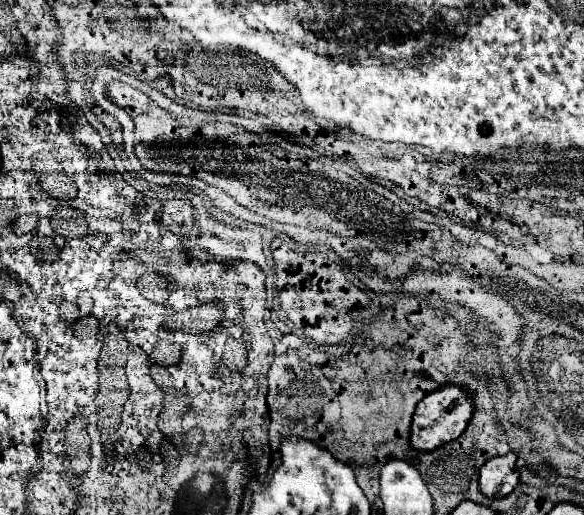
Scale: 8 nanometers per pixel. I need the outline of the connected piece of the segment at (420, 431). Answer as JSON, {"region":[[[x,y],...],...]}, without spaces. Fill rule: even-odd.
{"region":[[[442,385],[440,389],[428,393],[418,403],[418,407],[414,411],[414,419],[412,419],[410,443],[418,451],[432,451],[448,441],[458,439],[466,431],[472,415],[474,415],[474,395],[468,393],[460,385]]]}

